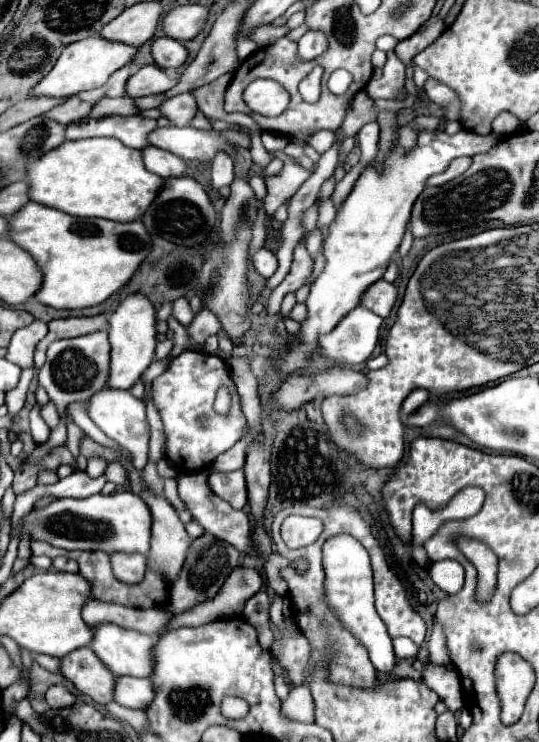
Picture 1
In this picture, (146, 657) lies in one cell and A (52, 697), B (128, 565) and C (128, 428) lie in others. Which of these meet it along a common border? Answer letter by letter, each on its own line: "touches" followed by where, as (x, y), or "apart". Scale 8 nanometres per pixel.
A: apart
B: apart
C: apart

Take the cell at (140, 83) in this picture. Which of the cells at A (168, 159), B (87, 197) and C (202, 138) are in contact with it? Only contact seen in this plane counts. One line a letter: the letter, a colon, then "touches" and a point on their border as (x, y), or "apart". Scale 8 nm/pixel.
A: apart
B: apart
C: apart

